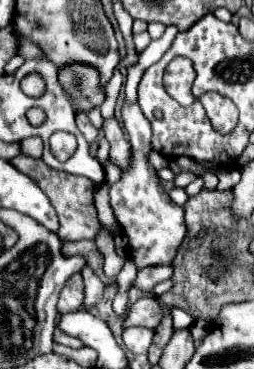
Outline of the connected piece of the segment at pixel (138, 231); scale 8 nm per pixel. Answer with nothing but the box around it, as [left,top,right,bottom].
[110,103,186,269]

